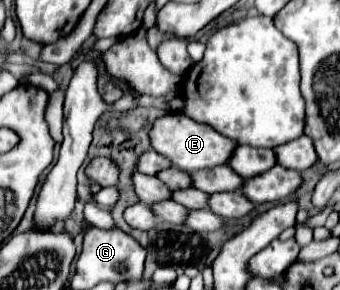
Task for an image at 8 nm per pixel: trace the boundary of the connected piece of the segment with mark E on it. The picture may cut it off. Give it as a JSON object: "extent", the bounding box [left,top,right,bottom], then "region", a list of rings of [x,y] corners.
{"extent":[148,112,236,172],"region":[[[166,112],[164,116],[156,118],[148,136],[150,136],[150,146],[158,154],[168,158],[172,166],[184,172],[194,172],[208,166],[226,164],[236,144],[236,142],[230,142],[230,138],[222,138],[222,134],[218,134],[214,128],[206,124],[198,124],[192,118],[186,118],[182,112]]]}

